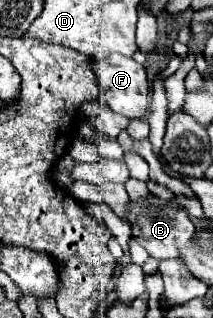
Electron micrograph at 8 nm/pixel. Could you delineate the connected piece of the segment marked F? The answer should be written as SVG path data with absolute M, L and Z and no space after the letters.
M109 55L101 61L91 61L91 69L97 77L99 89L101 89L101 101L115 113L125 115L129 119L143 119L149 111L149 81L147 81L147 73L145 67L139 65L135 59L131 57L121 57L121 55Z

